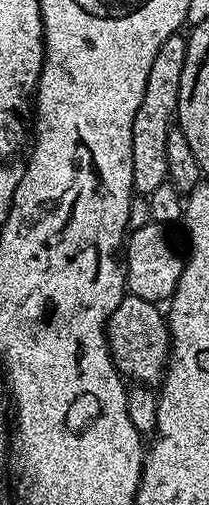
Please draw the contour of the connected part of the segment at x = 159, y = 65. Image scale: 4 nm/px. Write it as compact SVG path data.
M178 33L167 37L155 53L151 73L147 73L147 89L143 89L143 102L135 113L135 125L131 133L131 177L138 196L148 197L168 180L167 133L174 126L179 101L179 81L183 81L183 61L187 57L187 39Z

